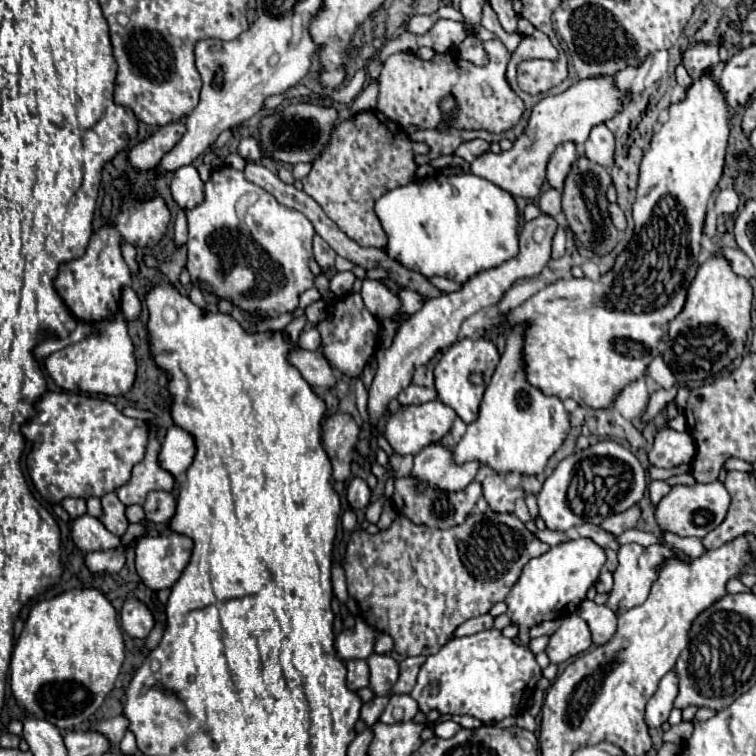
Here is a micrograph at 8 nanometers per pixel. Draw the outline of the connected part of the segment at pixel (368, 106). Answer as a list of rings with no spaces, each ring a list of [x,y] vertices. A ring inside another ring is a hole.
[[[368,80],[368,86],[358,94],[358,98],[354,100],[354,104],[350,106],[352,114],[358,114],[362,110],[374,110],[376,108],[376,98],[378,98],[378,86],[374,86],[376,82]]]

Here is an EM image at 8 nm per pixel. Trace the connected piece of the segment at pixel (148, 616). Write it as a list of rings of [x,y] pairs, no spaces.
[[[128,600],[122,606],[120,622],[122,622],[122,628],[124,628],[124,632],[128,636],[132,636],[132,638],[148,638],[152,626],[154,626],[154,616],[142,602]]]

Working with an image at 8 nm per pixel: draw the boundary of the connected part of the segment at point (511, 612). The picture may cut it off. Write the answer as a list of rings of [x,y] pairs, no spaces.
[[[576,538],[562,542],[558,546],[552,546],[546,554],[530,560],[520,580],[510,590],[506,604],[508,604],[508,616],[512,624],[520,628],[516,642],[526,642],[526,634],[532,626],[544,622],[544,620],[560,620],[570,614],[574,614],[580,606],[580,602],[586,598],[586,592],[594,582],[598,580],[598,574],[606,562],[604,548],[592,542],[590,538]]]

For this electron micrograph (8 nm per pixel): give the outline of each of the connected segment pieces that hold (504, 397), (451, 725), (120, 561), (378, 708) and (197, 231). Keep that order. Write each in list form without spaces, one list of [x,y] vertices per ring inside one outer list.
[[[516,324],[506,340],[506,350],[500,364],[488,384],[478,418],[468,424],[468,430],[460,444],[454,446],[454,460],[458,464],[468,460],[478,460],[492,466],[500,474],[520,472],[520,474],[540,474],[548,458],[562,446],[570,422],[564,404],[556,396],[542,394],[536,386],[526,380],[524,364],[524,338],[526,324]]]
[[[444,720],[444,722],[440,722],[440,724],[434,726],[434,734],[438,738],[444,738],[444,740],[446,738],[452,738],[458,730],[460,730],[460,726],[456,722],[452,722],[452,720]]]
[[[118,546],[106,552],[90,552],[84,558],[84,564],[94,574],[118,574],[126,562],[126,548]]]
[[[388,694],[388,696],[374,698],[372,702],[364,704],[364,706],[362,706],[362,712],[360,712],[360,718],[362,718],[368,726],[372,726],[374,722],[378,722],[378,718],[380,718],[380,714],[382,714],[382,710],[384,710],[388,698],[390,698],[390,694]]]
[[[220,166],[212,170],[210,180],[204,184],[204,200],[192,210],[186,210],[188,216],[188,272],[192,282],[208,282],[216,296],[204,294],[208,302],[216,298],[226,298],[234,306],[248,310],[252,314],[262,314],[276,318],[284,312],[298,308],[298,298],[302,292],[314,286],[314,274],[310,272],[308,262],[314,258],[312,238],[314,226],[298,210],[278,204],[278,200],[268,194],[264,188],[248,182],[244,172],[234,170],[232,166]]]

